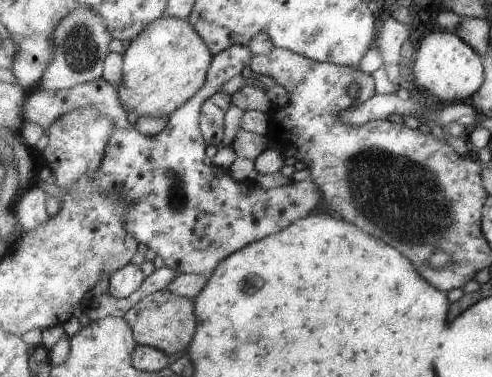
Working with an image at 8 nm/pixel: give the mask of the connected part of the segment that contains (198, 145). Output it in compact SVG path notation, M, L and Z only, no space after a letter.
M242 44L230 46L224 51L214 56L210 69L207 73L207 81L204 87L192 97L180 109L176 109L169 116L166 129L154 135L146 137L142 131L138 131L135 125L128 121L126 108L123 106L119 96L119 88L112 83L108 83L104 77L96 81L78 84L70 89L62 91L46 91L42 88L33 89L26 103L24 103L24 120L35 122L45 131L62 115L84 109L84 107L94 107L106 117L110 117L116 122L115 130L110 137L104 163L100 165L98 173L86 173L96 187L108 189L108 191L118 191L124 193L126 201L130 203L128 213L126 213L126 227L132 236L140 243L156 252L165 265L172 267L178 274L204 274L211 276L216 268L228 259L230 255L240 251L243 247L264 239L269 235L278 233L292 223L306 217L308 213L316 209L318 203L324 199L324 191L320 189L318 183L314 183L311 178L302 181L293 181L277 188L264 189L254 181L242 183L232 179L229 170L220 166L208 165L206 163L206 139L202 130L201 113L203 105L213 95L221 92L222 86L236 75L242 75L244 67L248 67L254 57L250 46Z

